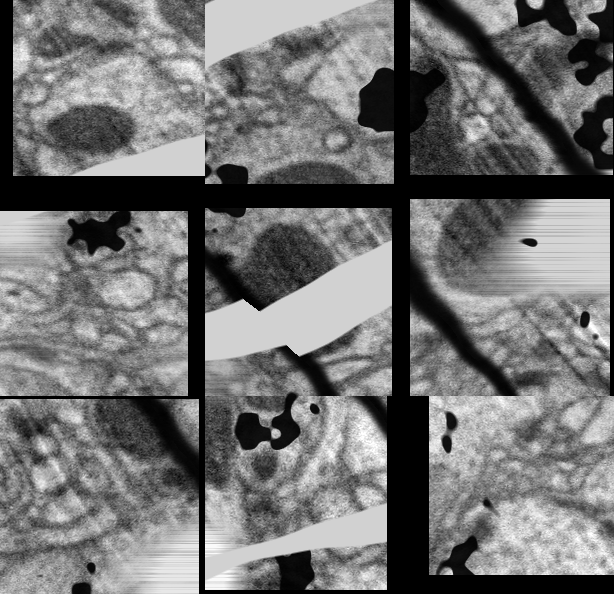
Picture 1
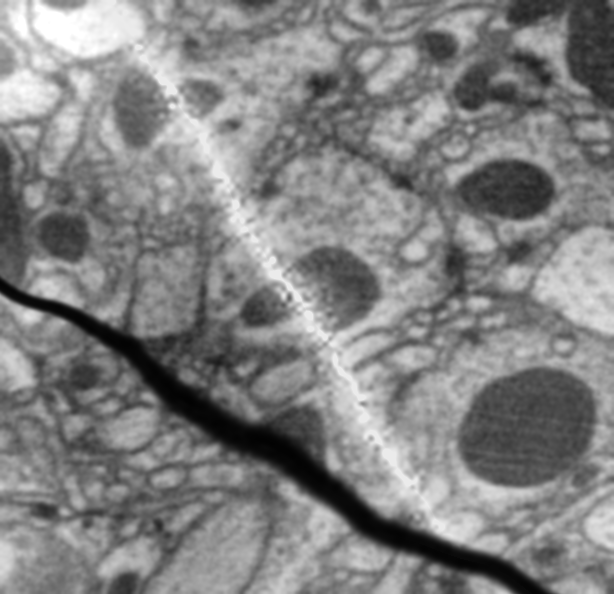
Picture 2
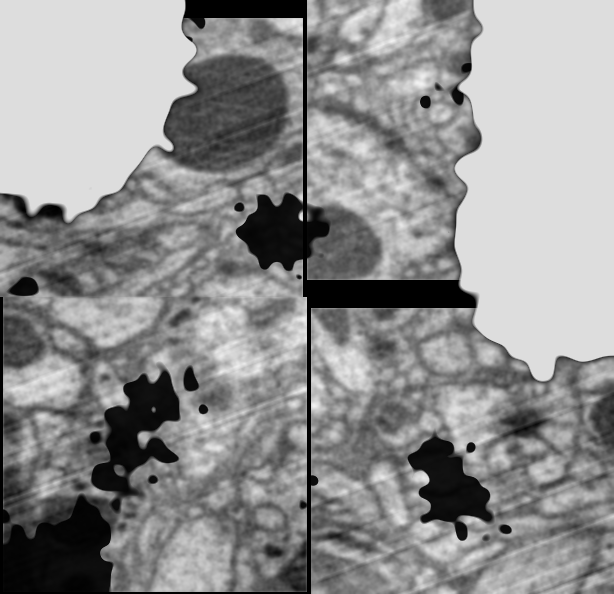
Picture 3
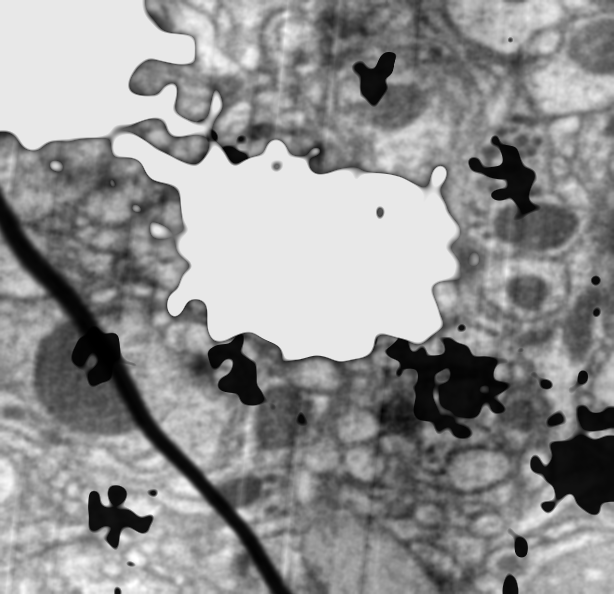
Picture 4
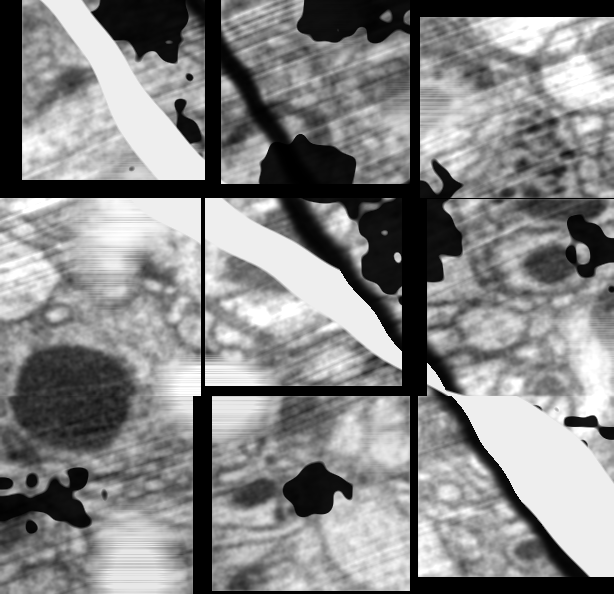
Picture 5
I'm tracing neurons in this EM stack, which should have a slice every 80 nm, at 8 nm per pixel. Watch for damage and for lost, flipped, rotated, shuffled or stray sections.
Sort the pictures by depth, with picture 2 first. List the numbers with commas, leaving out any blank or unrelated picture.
2, 1, 3, 4, 5

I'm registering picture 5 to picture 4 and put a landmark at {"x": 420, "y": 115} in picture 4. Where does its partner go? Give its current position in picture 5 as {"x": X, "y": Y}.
{"x": 431, "y": 123}

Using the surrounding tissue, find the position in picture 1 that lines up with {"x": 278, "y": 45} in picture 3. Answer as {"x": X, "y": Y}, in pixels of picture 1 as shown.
{"x": 357, "y": 150}

